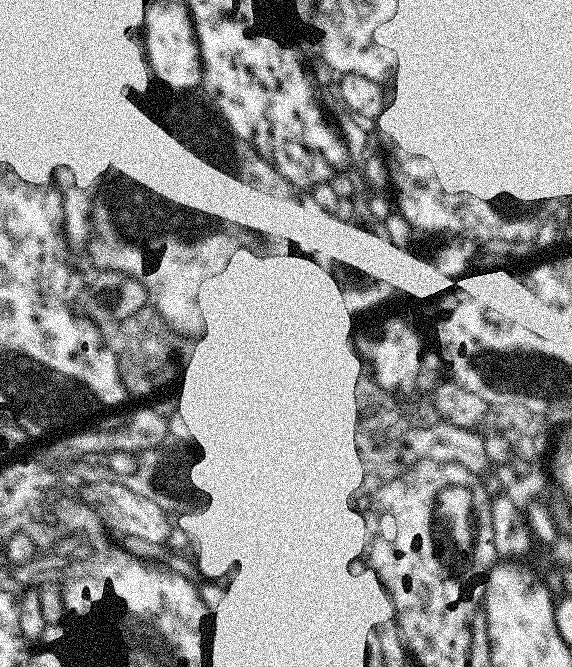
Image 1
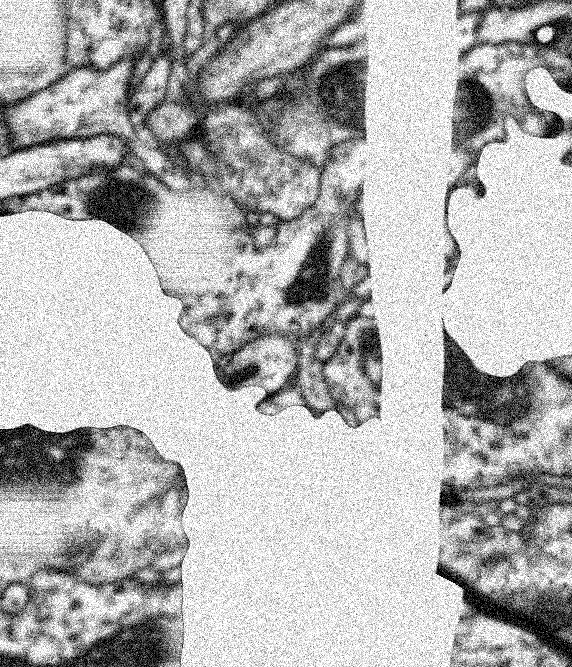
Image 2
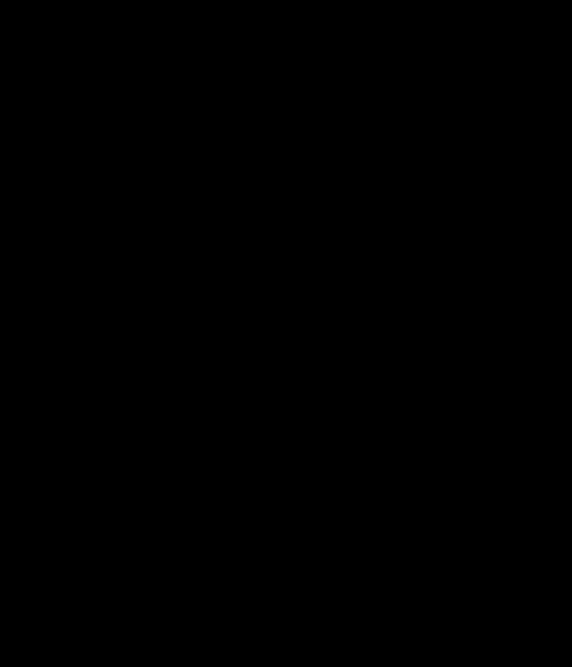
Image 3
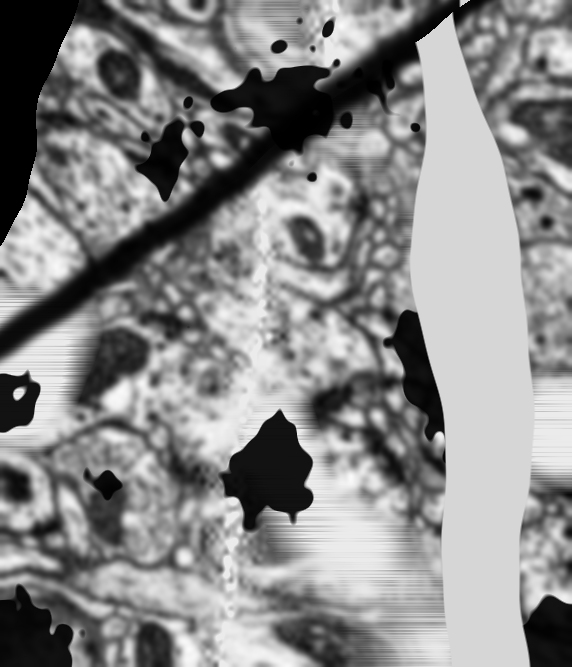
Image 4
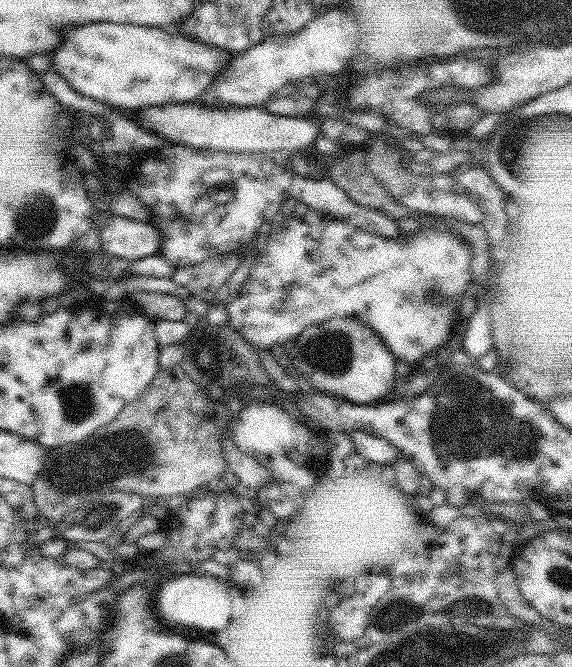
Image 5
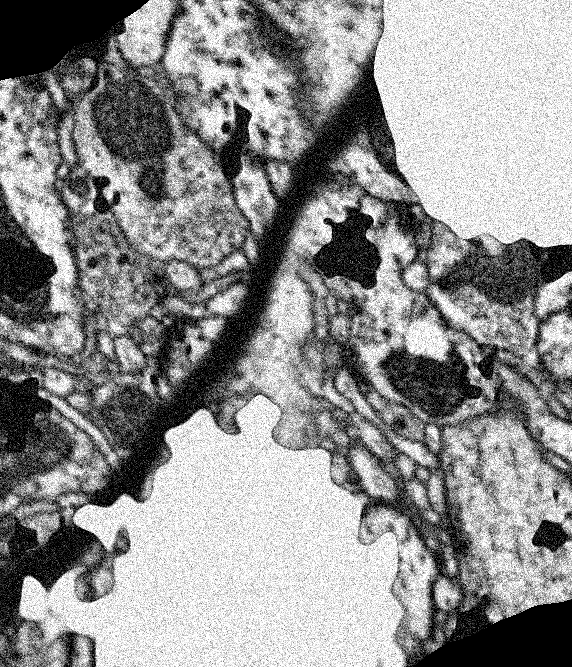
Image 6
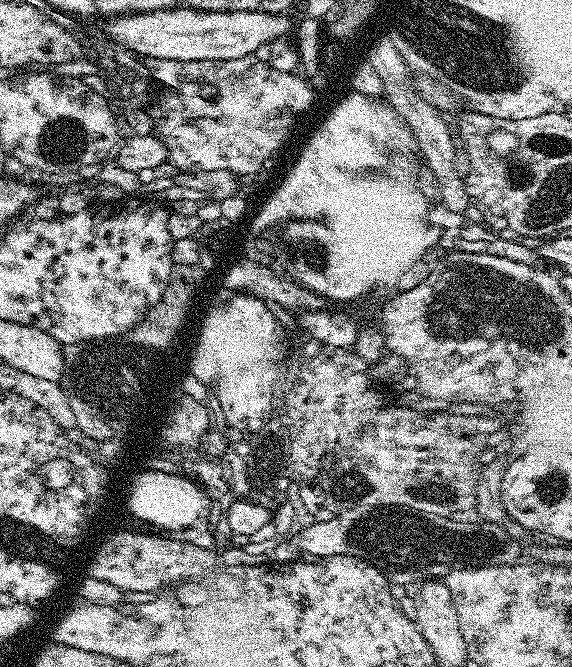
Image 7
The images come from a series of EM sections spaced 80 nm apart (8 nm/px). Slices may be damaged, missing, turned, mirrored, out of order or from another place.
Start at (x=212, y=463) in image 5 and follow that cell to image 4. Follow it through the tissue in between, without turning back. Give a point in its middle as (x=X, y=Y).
(x=562, y=306)

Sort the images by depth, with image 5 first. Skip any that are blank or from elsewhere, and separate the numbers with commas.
5, 7, 2, 1, 4, 6

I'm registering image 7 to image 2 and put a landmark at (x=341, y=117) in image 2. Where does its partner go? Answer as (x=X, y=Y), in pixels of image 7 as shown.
(x=411, y=33)

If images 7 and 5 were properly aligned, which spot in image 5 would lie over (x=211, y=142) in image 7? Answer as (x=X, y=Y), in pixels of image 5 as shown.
(x=195, y=228)

